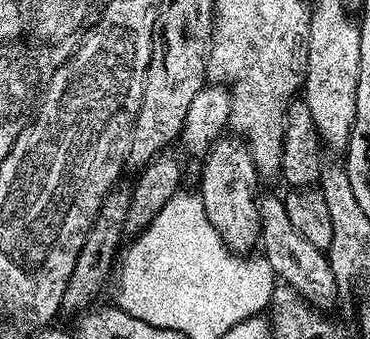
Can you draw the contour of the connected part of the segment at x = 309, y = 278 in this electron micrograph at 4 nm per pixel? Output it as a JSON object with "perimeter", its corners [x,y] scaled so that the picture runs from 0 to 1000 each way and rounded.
{"perimeter":[[[708,572],[695,614],[705,678],[700,729],[703,737],[716,737],[708,740],[711,758],[732,782],[741,814],[768,844],[795,847],[838,906],[889,912],[878,906],[895,903],[897,894],[908,897],[914,876],[905,853],[905,805],[895,805],[889,755],[881,743],[851,735],[841,711],[819,711],[819,699],[808,699],[808,684],[786,667],[786,652],[776,643],[768,584],[757,572],[751,578]]]}

